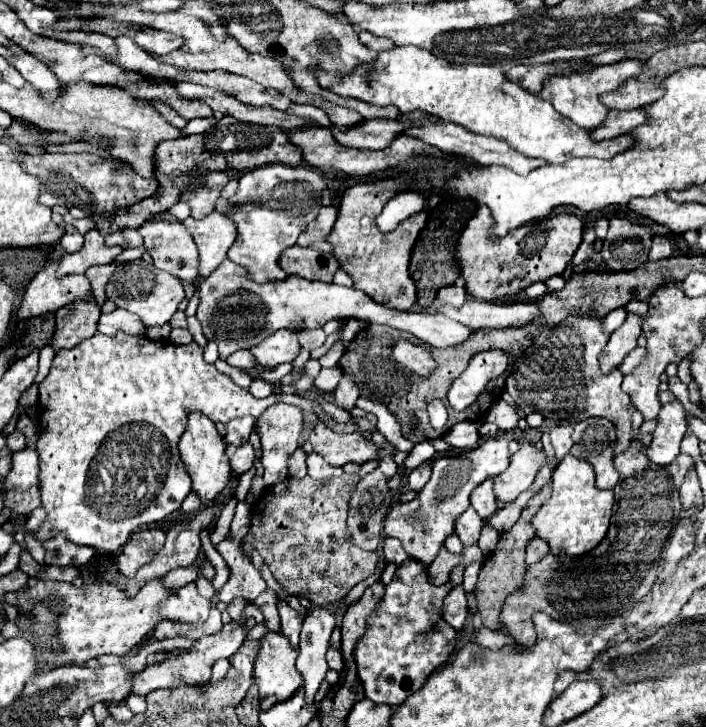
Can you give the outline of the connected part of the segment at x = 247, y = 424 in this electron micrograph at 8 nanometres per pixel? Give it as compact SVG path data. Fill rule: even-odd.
M240 417L240 419L232 419L226 423L226 435L224 435L224 443L230 445L240 445L244 441L248 441L252 429L254 429L254 421L252 417Z

